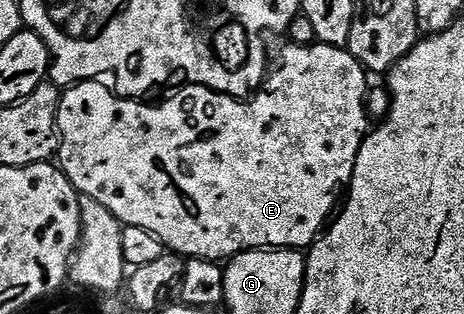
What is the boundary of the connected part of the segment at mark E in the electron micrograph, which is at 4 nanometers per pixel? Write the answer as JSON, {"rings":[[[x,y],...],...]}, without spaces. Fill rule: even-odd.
{"rings":[[[312,42],[309,48],[286,49],[284,65],[273,72],[271,69],[262,87],[247,102],[211,90],[180,90],[173,100],[168,100],[165,104],[144,104],[148,102],[125,98],[113,91],[109,85],[108,89],[104,85],[107,83],[100,80],[83,80],[80,84],[63,89],[60,97],[60,109],[56,115],[56,127],[60,138],[58,164],[81,197],[102,202],[102,206],[106,206],[106,210],[110,210],[110,214],[114,214],[114,218],[118,218],[125,226],[142,226],[142,230],[150,230],[150,234],[158,237],[169,253],[181,258],[228,262],[241,252],[256,249],[307,250],[316,243],[325,231],[330,217],[337,211],[336,191],[339,188],[347,189],[351,185],[358,150],[370,128],[370,115],[366,103],[370,91],[368,79],[369,73],[350,55],[347,47],[336,48],[333,44]]]}

